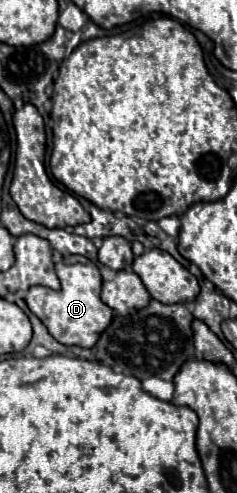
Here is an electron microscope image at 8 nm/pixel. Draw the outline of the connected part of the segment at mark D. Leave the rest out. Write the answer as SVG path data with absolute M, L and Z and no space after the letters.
M66 255L60 263L56 263L56 275L60 279L60 291L52 291L48 287L30 287L30 301L26 295L26 305L46 325L56 341L64 345L94 347L114 317L114 311L100 299L102 277L98 267L84 255Z

